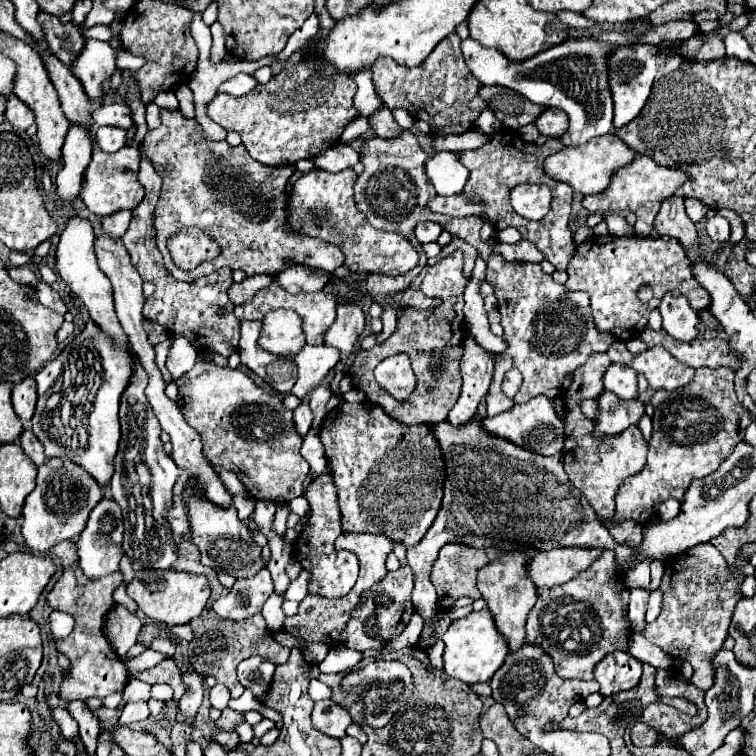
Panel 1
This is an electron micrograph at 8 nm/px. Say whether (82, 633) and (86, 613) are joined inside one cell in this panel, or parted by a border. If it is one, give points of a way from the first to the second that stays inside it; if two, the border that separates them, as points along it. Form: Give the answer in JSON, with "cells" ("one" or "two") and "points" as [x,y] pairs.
{"cells":"one","points":[[82,623]]}

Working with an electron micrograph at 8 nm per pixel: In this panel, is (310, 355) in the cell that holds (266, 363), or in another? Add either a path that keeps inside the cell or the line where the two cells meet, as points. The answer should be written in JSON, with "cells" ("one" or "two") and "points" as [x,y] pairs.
{"cells":"two","points":[[290,394],[298,378],[298,366],[297,363],[294,361],[293,356]]}

